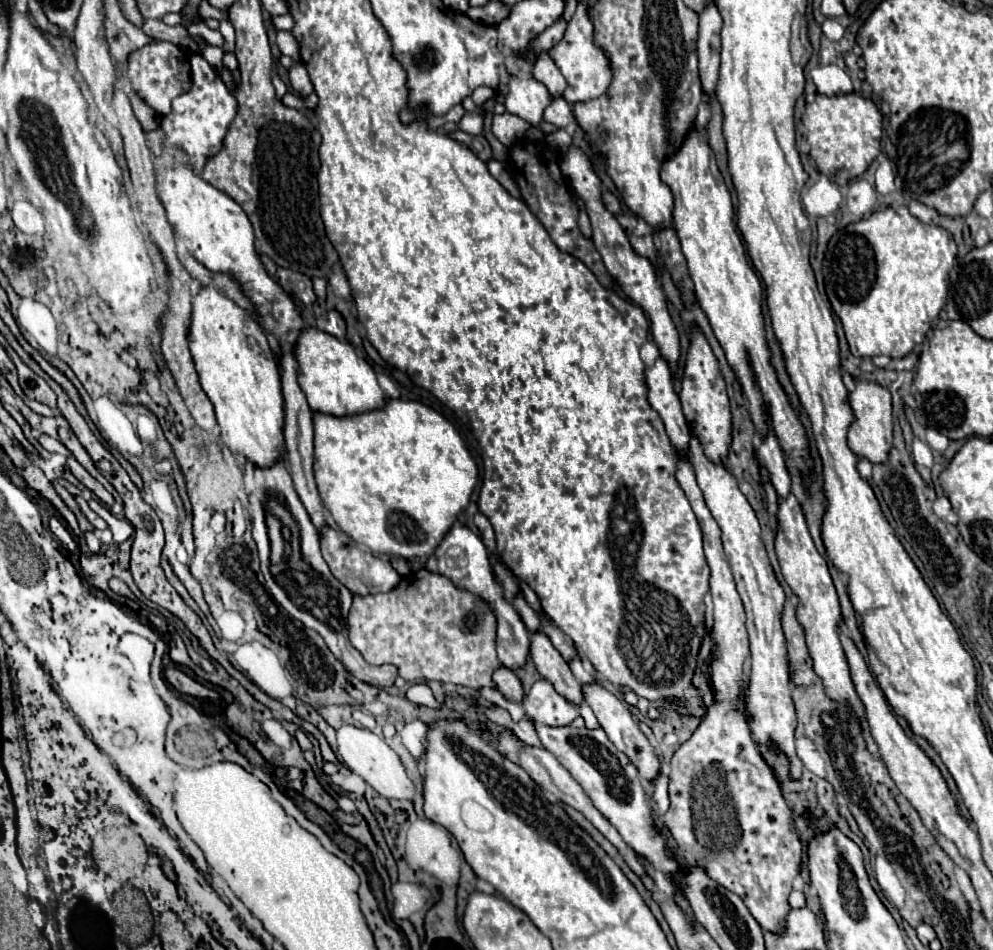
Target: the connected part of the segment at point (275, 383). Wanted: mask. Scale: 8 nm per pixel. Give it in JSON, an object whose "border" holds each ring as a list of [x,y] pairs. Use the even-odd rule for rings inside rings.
{"border":[[[201,286],[193,298],[191,326],[189,326],[189,348],[199,374],[201,388],[209,396],[217,422],[221,426],[223,444],[233,450],[245,454],[257,466],[271,466],[283,450],[283,394],[281,394],[281,374],[271,352],[269,340],[257,320],[243,308],[239,308],[231,298],[227,298],[221,290],[213,286]]]}

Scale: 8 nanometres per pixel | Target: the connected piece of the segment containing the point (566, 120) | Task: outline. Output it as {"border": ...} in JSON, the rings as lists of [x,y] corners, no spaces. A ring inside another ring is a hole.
{"border":[[[555,98],[545,114],[543,114],[543,120],[547,120],[549,124],[555,124],[557,128],[567,128],[567,126],[573,126],[575,124],[575,116],[573,116],[573,108],[571,104],[565,100],[565,98]]]}

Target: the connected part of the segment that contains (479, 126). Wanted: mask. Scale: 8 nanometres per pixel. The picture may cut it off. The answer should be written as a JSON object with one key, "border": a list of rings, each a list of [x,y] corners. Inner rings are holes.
{"border":[[[465,114],[463,118],[461,118],[461,122],[459,122],[459,128],[461,130],[465,130],[465,132],[469,132],[469,134],[483,134],[483,118],[479,116],[479,114]]]}

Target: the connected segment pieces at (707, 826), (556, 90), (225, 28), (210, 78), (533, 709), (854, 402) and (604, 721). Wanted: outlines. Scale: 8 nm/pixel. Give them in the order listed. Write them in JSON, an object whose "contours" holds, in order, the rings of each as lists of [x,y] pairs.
{"contours":[[[[677,452],[677,482],[687,494],[703,532],[705,558],[711,568],[709,584],[715,606],[711,634],[717,658],[711,664],[715,704],[707,710],[693,736],[673,754],[669,772],[671,806],[663,822],[669,826],[669,832],[691,866],[701,866],[717,884],[739,894],[761,928],[777,932],[791,908],[787,896],[793,878],[799,874],[803,848],[799,836],[793,832],[791,812],[781,796],[773,770],[751,738],[749,724],[743,716],[731,714],[741,710],[739,694],[745,686],[743,662],[749,658],[745,608],[723,552],[721,528],[705,504],[693,466],[681,452]]],[[[545,50],[539,52],[537,62],[535,62],[535,66],[533,66],[531,72],[533,72],[533,78],[539,80],[539,82],[543,82],[553,96],[559,96],[565,90],[565,86],[567,86],[567,82],[563,78],[563,74],[559,72],[557,64],[549,56],[549,52],[545,52]]],[[[223,20],[220,22],[219,31],[225,39],[223,46],[224,52],[235,51],[235,30],[229,20]]],[[[191,54],[189,62],[193,66],[193,86],[187,94],[181,94],[173,100],[173,108],[167,116],[161,118],[161,126],[167,134],[167,142],[183,148],[189,156],[189,164],[193,166],[193,170],[201,174],[207,158],[217,154],[217,150],[221,148],[227,128],[237,114],[237,100],[227,90],[223,80],[217,80],[217,72],[209,66],[209,62],[205,62],[201,54]]],[[[541,678],[537,680],[525,700],[525,712],[535,718],[535,722],[547,724],[547,726],[567,726],[577,716],[579,710],[573,702],[569,702],[565,696],[561,696],[555,686]]],[[[855,380],[855,390],[849,394],[849,400],[851,400],[851,408],[857,416],[857,420],[851,424],[849,434],[847,434],[849,448],[857,456],[867,458],[873,464],[885,464],[889,458],[889,450],[893,446],[891,444],[893,442],[893,436],[891,436],[893,422],[891,422],[891,394],[889,394],[889,390],[879,384],[873,384],[873,382]]],[[[597,682],[583,684],[583,694],[585,694],[587,704],[589,704],[591,710],[595,712],[595,716],[597,716],[601,728],[605,730],[605,734],[609,736],[609,740],[617,746],[617,750],[625,752],[625,754],[631,758],[631,762],[637,766],[637,770],[641,772],[643,778],[655,780],[655,776],[657,776],[659,770],[661,770],[661,762],[657,760],[657,756],[655,756],[655,752],[653,752],[653,746],[651,746],[649,740],[643,736],[643,732],[639,730],[637,722],[633,720],[629,708],[627,708],[615,694],[611,694],[609,690],[605,690],[605,688],[603,688],[601,684],[597,684]]]]}

